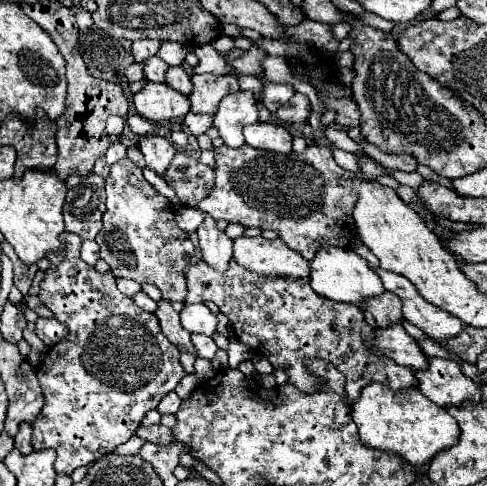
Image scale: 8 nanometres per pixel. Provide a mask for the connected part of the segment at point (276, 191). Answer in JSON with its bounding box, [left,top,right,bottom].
[199,144,357,260]

